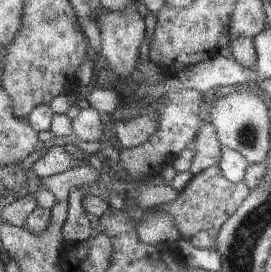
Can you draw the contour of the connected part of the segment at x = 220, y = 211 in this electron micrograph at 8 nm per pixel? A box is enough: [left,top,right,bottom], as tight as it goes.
[158,166,250,241]

